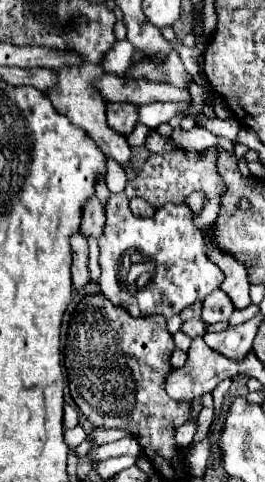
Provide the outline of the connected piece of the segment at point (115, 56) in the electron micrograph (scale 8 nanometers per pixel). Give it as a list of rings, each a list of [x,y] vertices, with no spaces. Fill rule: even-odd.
[[[128,39],[116,41],[112,51],[108,51],[108,55],[104,57],[104,71],[112,75],[124,75],[126,69],[132,65],[132,53],[134,47],[128,43]]]

